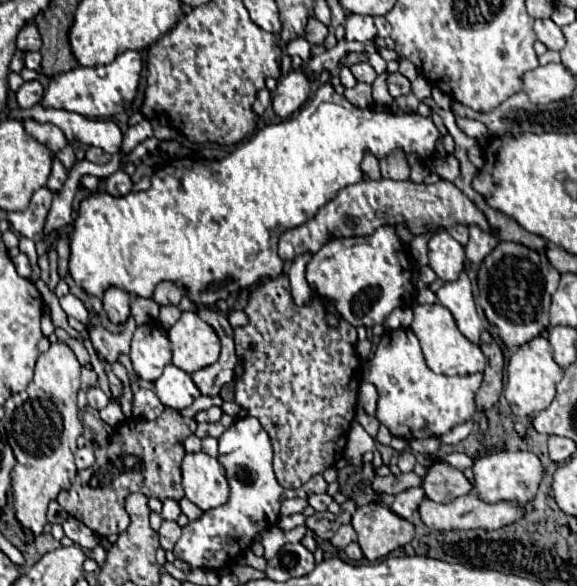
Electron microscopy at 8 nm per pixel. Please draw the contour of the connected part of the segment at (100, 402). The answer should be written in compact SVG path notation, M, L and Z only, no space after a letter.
M89 389L87 391L87 399L89 399L89 405L93 409L103 409L109 403L109 397L101 389Z

